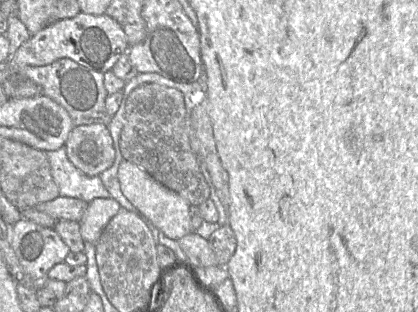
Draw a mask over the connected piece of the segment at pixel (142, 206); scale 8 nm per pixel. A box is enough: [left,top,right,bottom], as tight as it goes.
[118,159,193,241]

